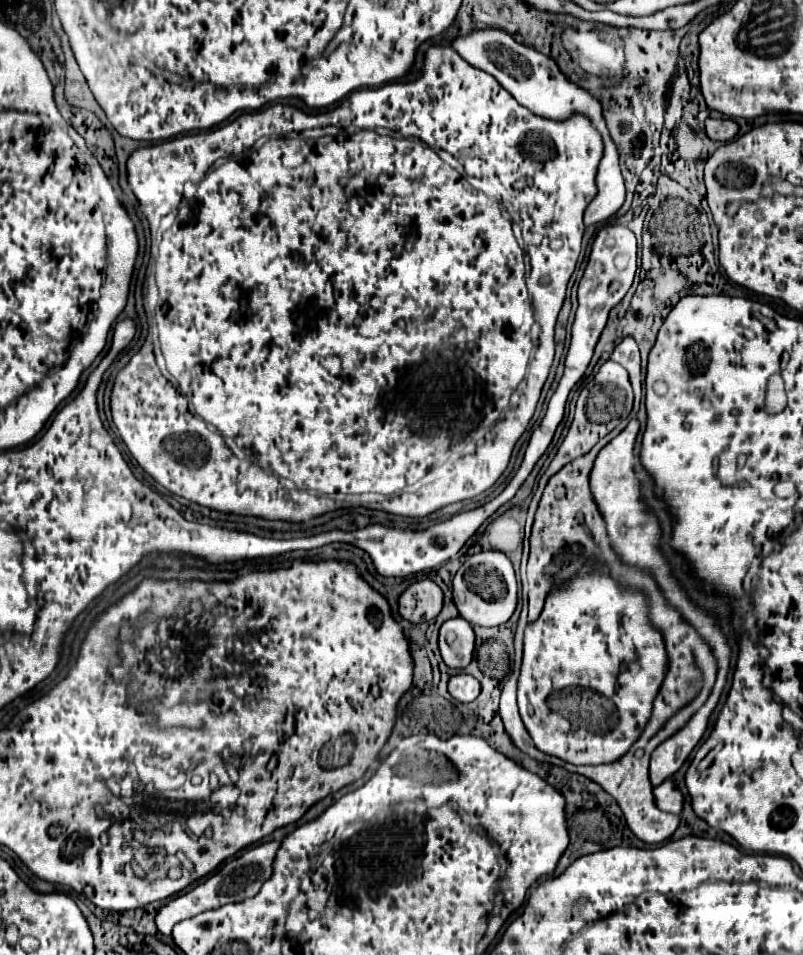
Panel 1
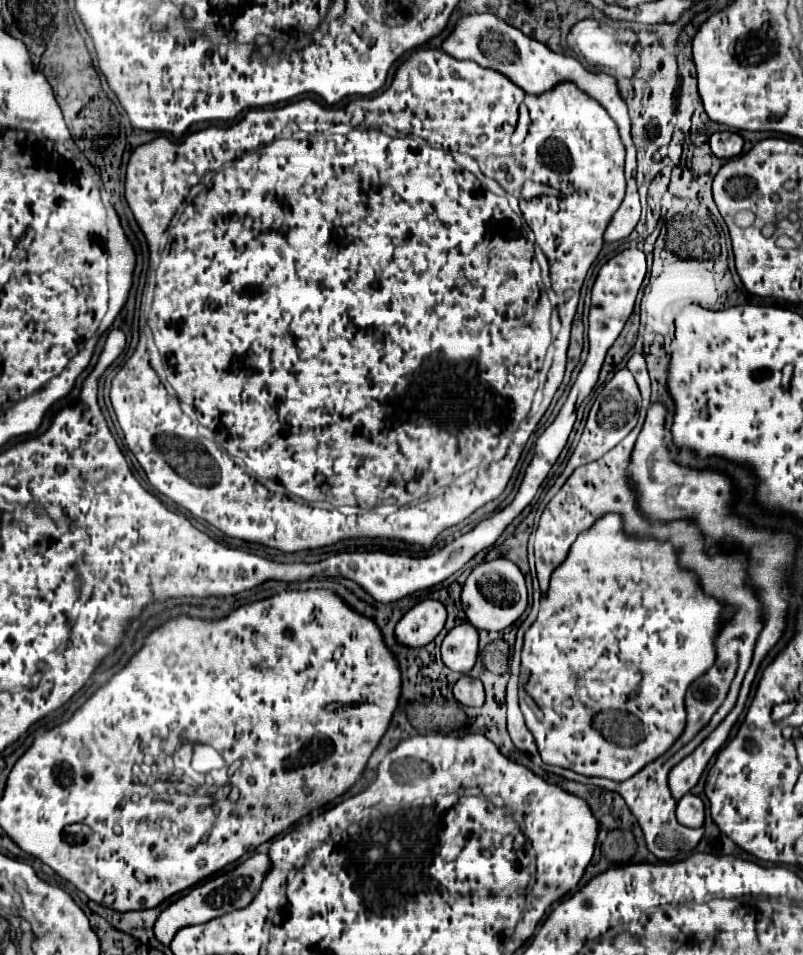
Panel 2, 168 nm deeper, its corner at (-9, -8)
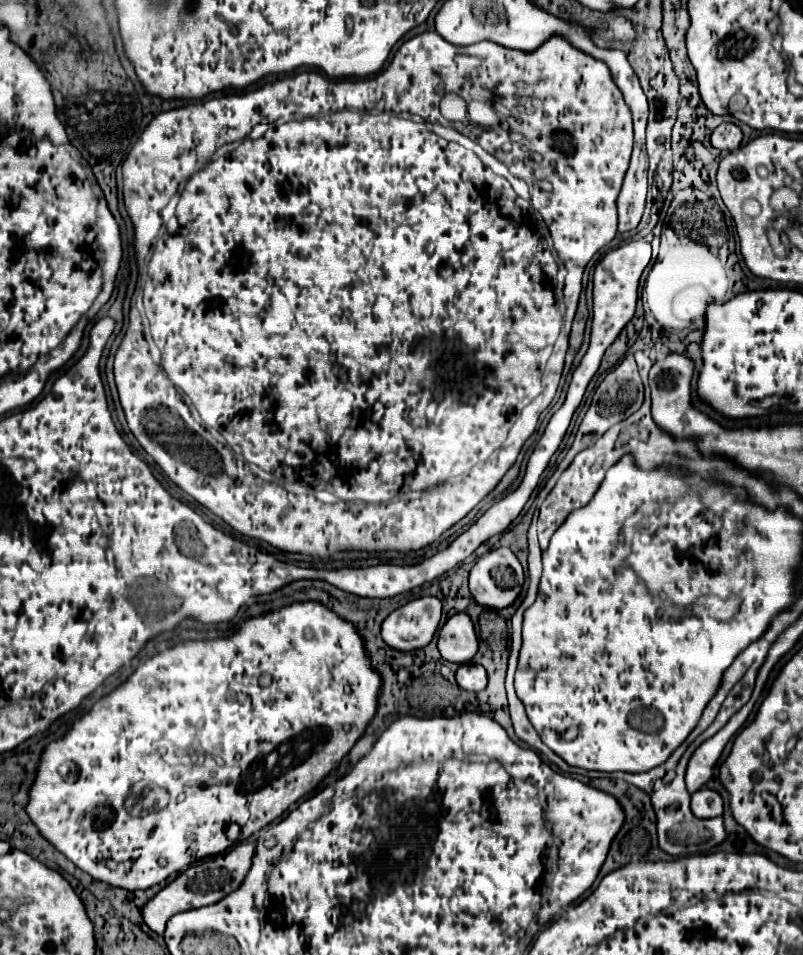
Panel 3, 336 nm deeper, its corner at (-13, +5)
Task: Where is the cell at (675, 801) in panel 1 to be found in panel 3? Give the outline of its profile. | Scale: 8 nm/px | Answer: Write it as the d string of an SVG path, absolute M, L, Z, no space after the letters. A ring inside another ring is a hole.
M700 789L692 795L692 813L700 819L712 819L720 817L724 811L722 797L712 789Z

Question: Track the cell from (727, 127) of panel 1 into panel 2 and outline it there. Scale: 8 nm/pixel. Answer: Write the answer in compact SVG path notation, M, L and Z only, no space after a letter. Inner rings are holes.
M724 130L724 132L714 132L710 136L710 148L718 158L734 158L742 152L744 140L738 132Z

